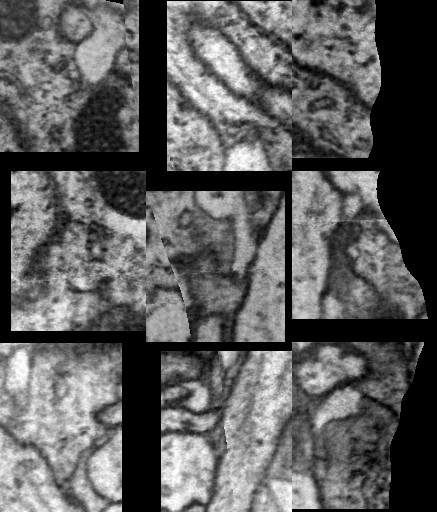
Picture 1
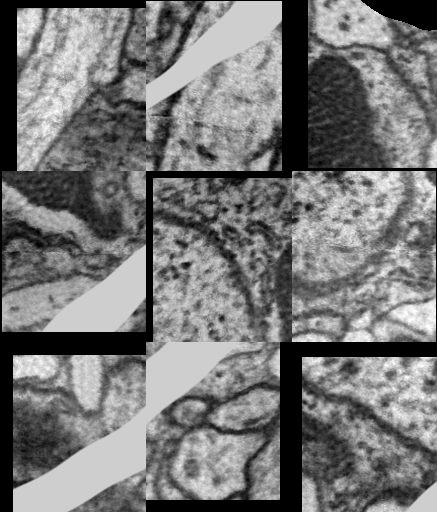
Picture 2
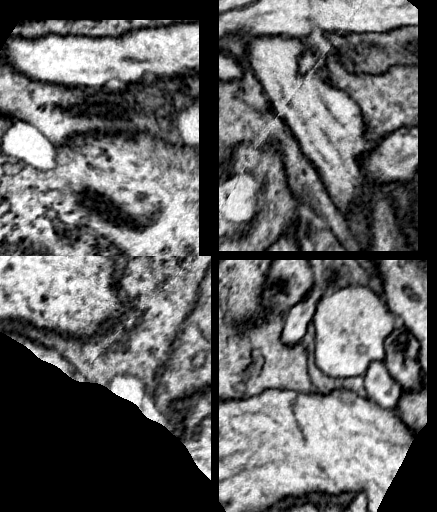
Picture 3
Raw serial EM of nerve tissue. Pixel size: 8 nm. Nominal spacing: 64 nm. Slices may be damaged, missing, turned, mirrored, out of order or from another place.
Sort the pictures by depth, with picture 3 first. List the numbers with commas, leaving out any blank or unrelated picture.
3, 1, 2

